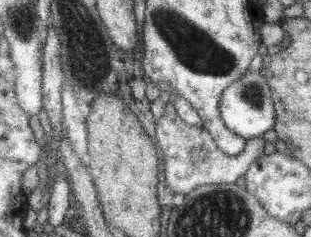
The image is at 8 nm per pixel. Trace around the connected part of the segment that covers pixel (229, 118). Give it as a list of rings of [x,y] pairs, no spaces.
[[[258,71],[245,72],[221,92],[219,115],[225,127],[233,134],[248,140],[261,137],[274,124],[271,90]]]

